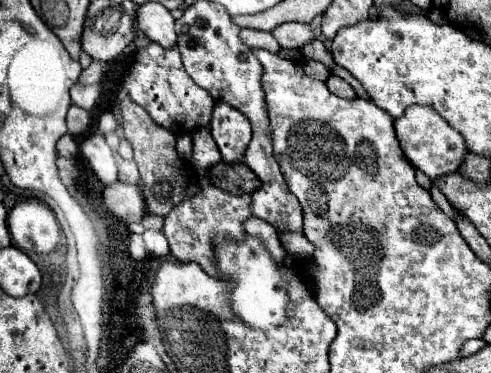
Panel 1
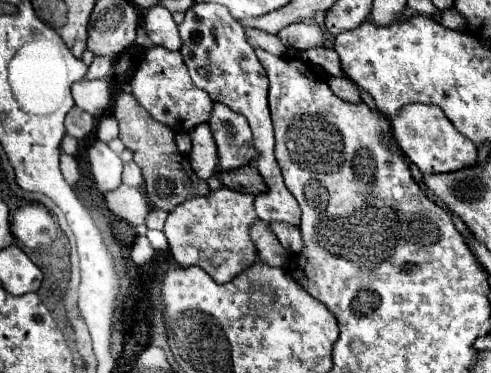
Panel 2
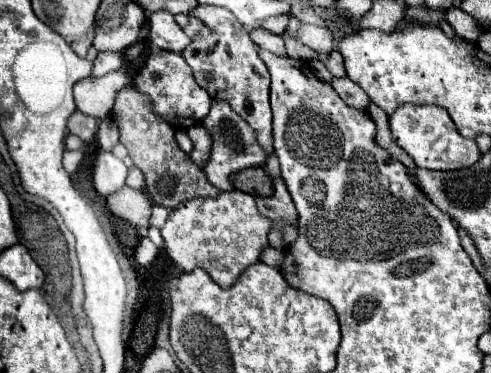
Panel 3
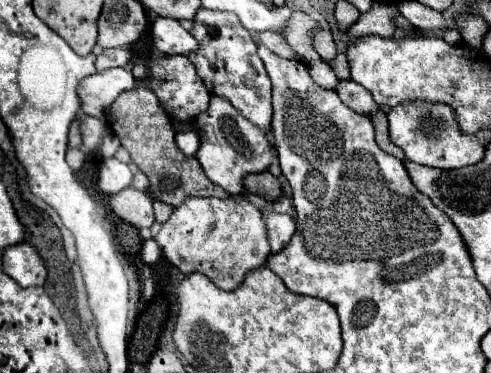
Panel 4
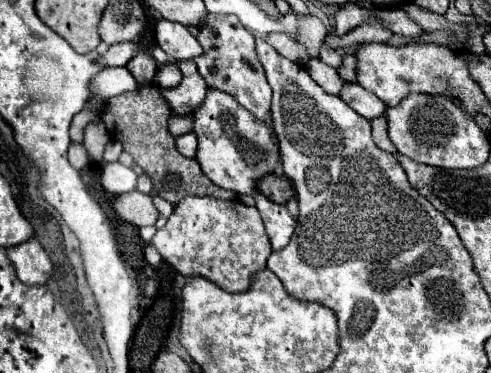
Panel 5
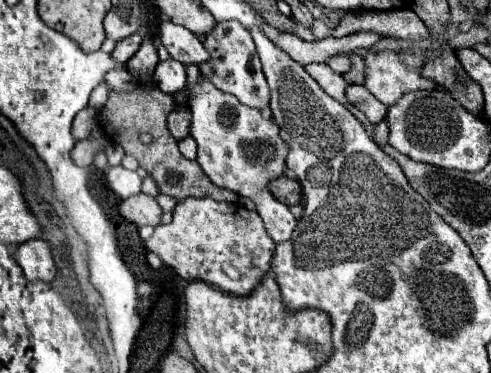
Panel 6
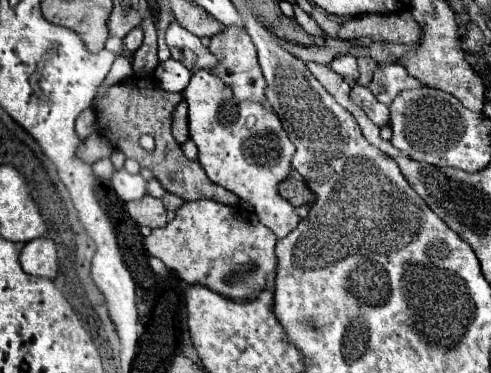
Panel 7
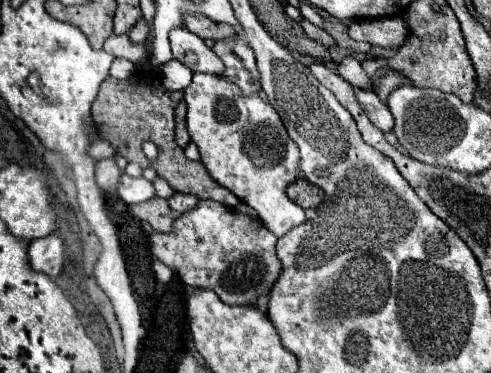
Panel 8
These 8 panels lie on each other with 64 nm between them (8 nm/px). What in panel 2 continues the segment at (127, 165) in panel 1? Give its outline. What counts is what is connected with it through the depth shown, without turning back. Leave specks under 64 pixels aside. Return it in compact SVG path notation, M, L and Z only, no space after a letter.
M126 162L124 174L122 174L122 182L128 184L128 186L136 186L136 188L140 188L144 184L142 172L140 172L140 168L134 162Z

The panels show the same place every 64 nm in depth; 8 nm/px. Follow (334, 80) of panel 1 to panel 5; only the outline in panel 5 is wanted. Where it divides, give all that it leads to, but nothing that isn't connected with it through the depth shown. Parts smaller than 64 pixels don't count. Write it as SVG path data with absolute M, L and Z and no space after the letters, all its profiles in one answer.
M346 82L342 92L340 92L340 98L352 108L356 110L360 116L364 116L366 120L374 120L374 118L380 118L384 112L386 112L386 106L382 104L380 98L376 98L374 94L370 94L368 90L364 90L360 84L352 84L352 82Z

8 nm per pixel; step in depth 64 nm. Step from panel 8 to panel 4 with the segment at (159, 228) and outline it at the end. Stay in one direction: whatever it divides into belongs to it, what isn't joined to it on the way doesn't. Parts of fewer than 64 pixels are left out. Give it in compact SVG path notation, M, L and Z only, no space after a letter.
M126 188L110 196L110 206L118 218L130 222L136 228L144 228L144 226L150 228L154 224L152 196L148 192Z

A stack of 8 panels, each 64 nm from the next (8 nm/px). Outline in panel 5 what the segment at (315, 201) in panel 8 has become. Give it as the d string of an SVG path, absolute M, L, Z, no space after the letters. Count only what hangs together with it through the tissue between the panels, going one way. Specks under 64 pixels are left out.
M276 174L264 176L264 178L258 182L258 190L260 190L264 196L268 196L270 200L278 202L278 204L284 204L284 202L288 202L290 198L294 198L292 182L290 182L286 176L276 176Z

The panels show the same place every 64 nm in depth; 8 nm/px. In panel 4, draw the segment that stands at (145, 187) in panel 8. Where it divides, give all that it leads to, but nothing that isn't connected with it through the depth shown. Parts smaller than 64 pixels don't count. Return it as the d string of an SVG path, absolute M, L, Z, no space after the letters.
M116 158L102 160L98 172L98 186L104 194L116 194L120 190L130 188L130 184L132 184L132 170L128 168L128 164Z

